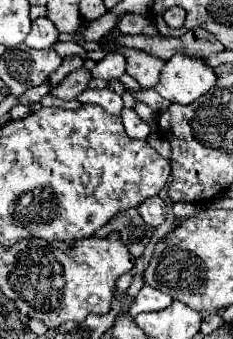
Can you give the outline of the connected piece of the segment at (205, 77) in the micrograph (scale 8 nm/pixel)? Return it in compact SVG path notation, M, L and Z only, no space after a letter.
M179 53L165 63L155 91L171 103L189 105L207 93L215 83L217 75L213 67L205 63L205 59Z

